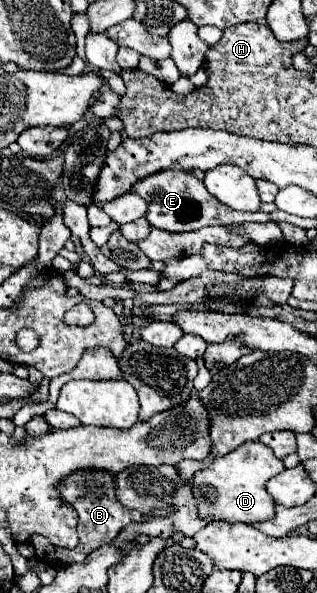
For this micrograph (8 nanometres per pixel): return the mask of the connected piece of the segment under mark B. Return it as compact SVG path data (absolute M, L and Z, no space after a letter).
M93 468L75 470L59 482L57 490L63 496L63 500L69 502L79 514L79 544L73 550L63 550L63 548L53 546L45 536L33 534L31 536L31 546L35 548L35 558L41 560L41 562L47 562L47 566L61 568L65 564L83 562L93 550L97 550L103 544L109 544L119 534L119 530L123 526L127 526L131 522L139 522L143 518L141 512L129 510L117 500L115 474L111 474L107 470L93 470Z

